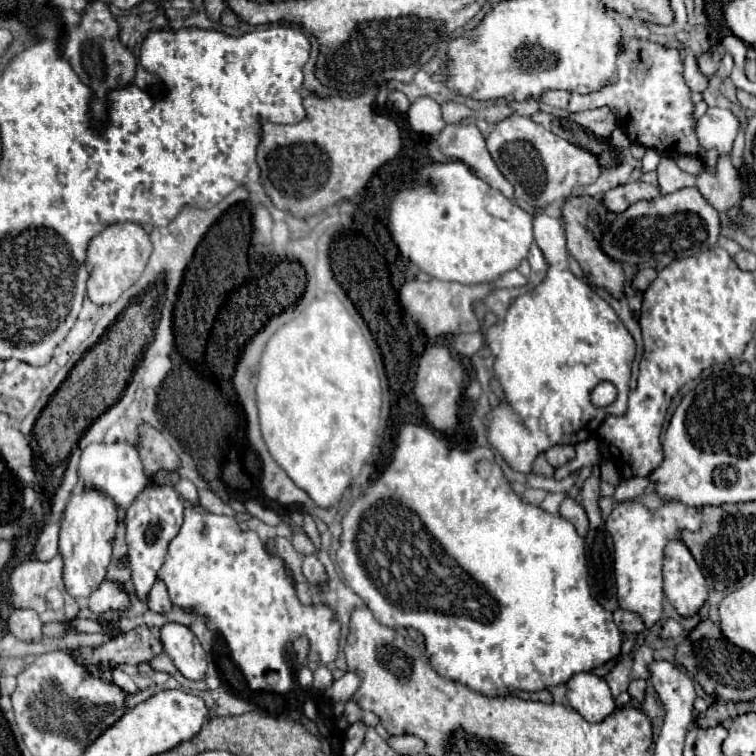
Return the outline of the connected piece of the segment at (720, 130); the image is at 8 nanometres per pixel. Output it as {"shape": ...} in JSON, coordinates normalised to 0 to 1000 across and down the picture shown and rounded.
{"shape":[[[938,142],[935,149],[922,157],[919,176],[925,184],[925,192],[938,200],[946,197],[948,205],[967,205],[970,187],[978,176],[978,157],[964,144]]]}

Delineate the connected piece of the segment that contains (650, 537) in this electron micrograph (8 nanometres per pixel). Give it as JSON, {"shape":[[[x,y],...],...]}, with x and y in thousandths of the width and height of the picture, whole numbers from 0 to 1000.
{"shape":[[[824,663],[803,684],[800,700],[808,705],[813,721],[813,776],[819,803],[843,811],[856,832],[861,832],[877,816],[880,787],[874,750],[880,721],[890,713],[898,713],[898,705],[903,700],[922,702],[927,700],[927,694],[930,694],[927,676],[901,663],[882,663],[866,679],[861,679],[851,665]]]}

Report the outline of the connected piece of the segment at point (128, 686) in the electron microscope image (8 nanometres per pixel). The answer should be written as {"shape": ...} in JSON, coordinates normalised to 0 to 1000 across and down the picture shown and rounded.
{"shape":[[[149,885],[149,903],[168,919],[179,919],[184,914],[184,909],[176,903],[176,898],[168,890],[163,890],[160,885]]]}

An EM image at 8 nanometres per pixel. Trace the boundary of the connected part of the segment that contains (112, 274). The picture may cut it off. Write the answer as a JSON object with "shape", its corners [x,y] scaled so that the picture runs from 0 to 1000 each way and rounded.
{"shape":[[[152,295],[120,316],[115,329],[115,393],[126,403],[139,403],[139,398],[155,398],[160,388],[184,369],[200,337],[200,319],[194,319],[194,313],[197,311],[192,308],[192,303],[181,295]]]}

